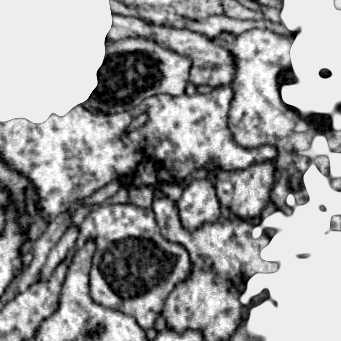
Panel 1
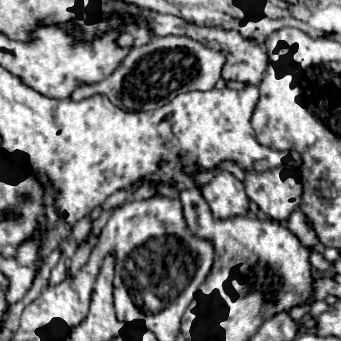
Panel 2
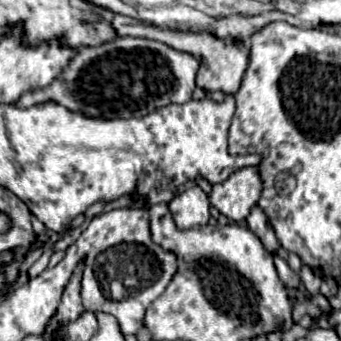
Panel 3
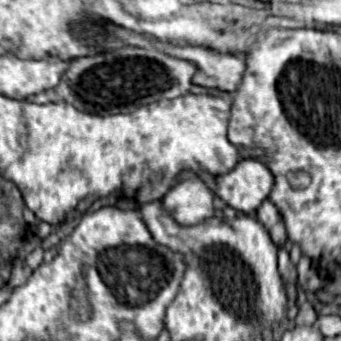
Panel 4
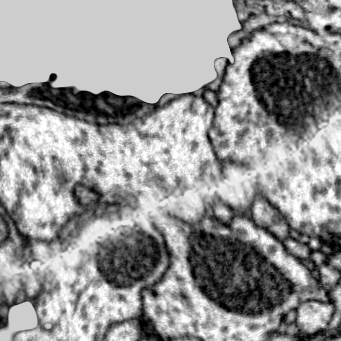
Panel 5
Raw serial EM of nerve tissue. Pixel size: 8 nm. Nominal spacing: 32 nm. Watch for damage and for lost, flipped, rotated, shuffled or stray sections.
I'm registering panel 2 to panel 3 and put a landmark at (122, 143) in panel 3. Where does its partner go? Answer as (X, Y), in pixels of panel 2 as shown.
(144, 136)

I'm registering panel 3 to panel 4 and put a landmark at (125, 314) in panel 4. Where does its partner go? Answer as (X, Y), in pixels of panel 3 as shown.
(105, 308)

